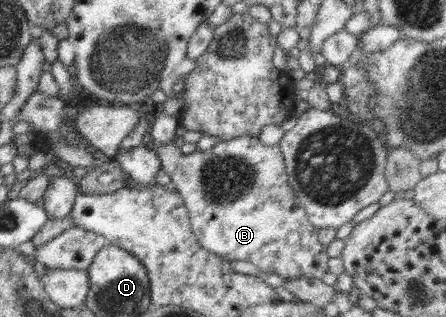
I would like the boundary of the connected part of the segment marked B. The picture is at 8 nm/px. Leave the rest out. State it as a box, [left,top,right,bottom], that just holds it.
[147,135,328,280]

